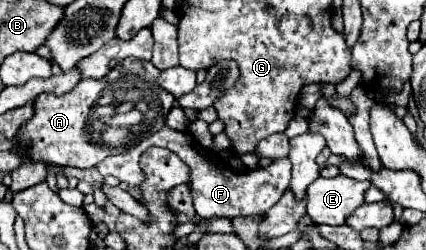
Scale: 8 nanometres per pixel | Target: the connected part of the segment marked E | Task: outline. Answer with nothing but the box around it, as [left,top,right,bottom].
[306,175,372,225]

